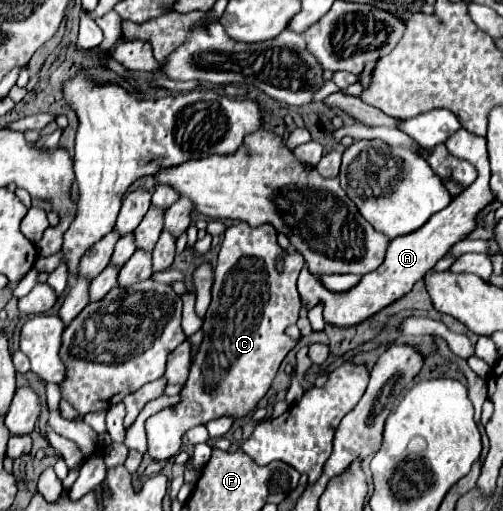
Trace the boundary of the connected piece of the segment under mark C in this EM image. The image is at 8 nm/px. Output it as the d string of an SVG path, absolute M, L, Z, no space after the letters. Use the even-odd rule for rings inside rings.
M235 223L233 227L227 229L219 251L219 261L215 267L213 299L203 321L203 341L191 363L189 379L179 393L181 401L173 407L161 409L157 415L151 415L145 423L149 439L147 453L153 459L165 461L175 457L181 447L183 435L191 427L205 425L207 421L219 417L241 419L249 415L257 407L259 399L263 399L265 393L269 391L281 361L297 345L297 341L285 335L285 329L289 325L295 325L299 319L301 297L297 295L297 275L305 265L305 259L299 251L285 251L283 271L277 271L277 259L281 259L281 251L283 249L277 243L277 229L273 225L249 227L249 223Z

